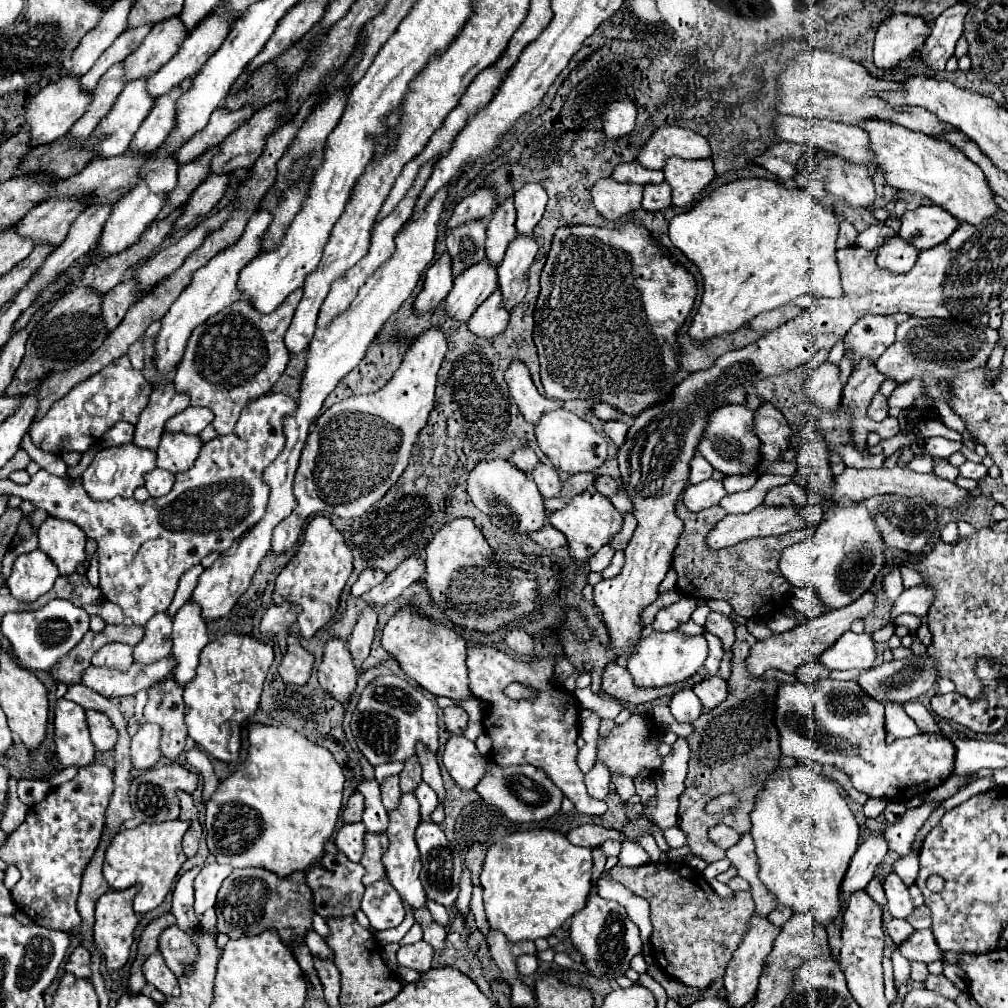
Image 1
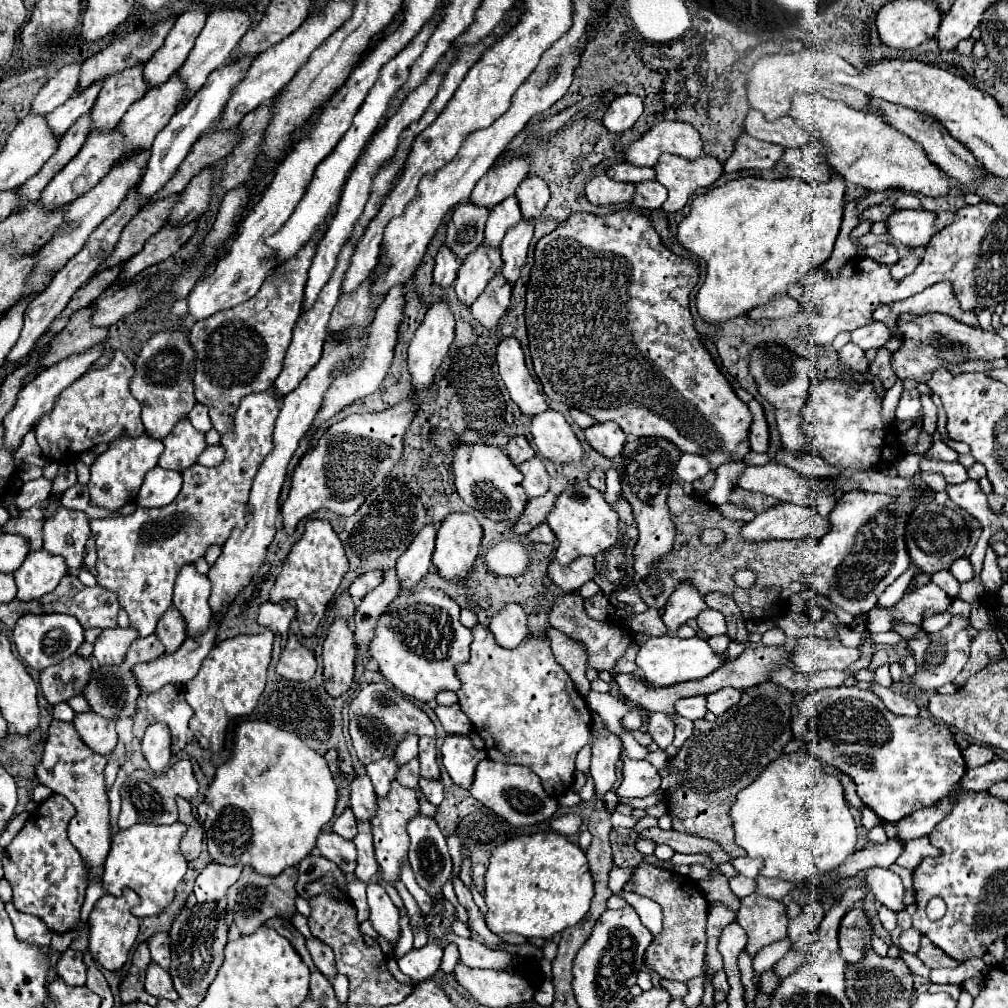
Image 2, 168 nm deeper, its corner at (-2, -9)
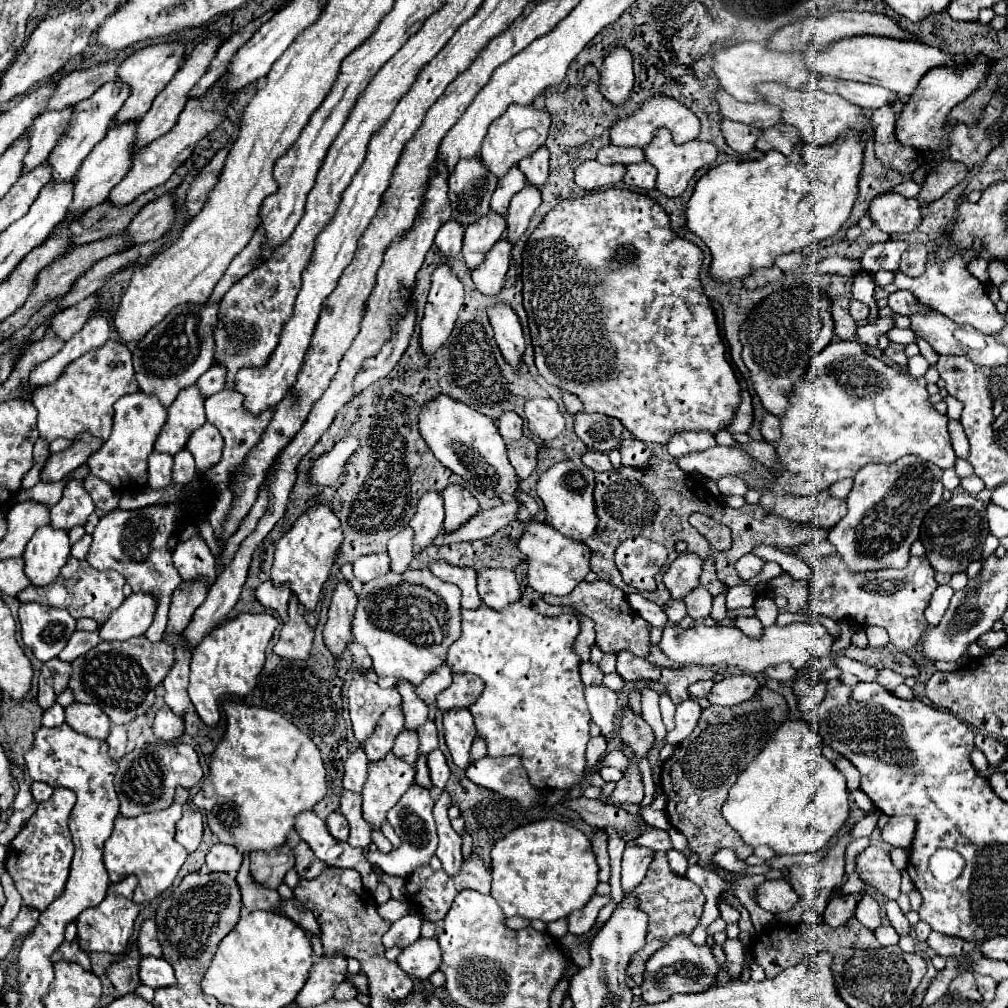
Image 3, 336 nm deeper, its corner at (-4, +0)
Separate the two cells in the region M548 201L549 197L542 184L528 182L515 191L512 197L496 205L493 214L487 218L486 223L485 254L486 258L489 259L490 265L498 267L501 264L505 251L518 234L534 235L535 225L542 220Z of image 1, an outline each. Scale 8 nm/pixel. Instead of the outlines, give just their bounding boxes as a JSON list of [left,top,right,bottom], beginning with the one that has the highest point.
[[512,182,549,236],[485,197,516,267]]

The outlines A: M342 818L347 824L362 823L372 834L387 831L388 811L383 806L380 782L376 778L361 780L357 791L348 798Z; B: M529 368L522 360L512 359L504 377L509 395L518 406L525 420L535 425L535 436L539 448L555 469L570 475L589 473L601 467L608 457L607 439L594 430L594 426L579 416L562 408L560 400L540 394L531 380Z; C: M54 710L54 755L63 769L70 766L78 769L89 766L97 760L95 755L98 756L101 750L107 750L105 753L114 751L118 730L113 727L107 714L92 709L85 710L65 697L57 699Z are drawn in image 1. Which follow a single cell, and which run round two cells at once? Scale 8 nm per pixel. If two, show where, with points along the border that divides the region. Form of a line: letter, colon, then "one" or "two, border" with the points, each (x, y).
A: two, border (357, 790), (363, 798), (362, 822)
B: two, border (560, 407), (550, 409), (544, 413), (535, 425)
C: two, border (86, 710), (84, 712), (86, 726), (97, 753)

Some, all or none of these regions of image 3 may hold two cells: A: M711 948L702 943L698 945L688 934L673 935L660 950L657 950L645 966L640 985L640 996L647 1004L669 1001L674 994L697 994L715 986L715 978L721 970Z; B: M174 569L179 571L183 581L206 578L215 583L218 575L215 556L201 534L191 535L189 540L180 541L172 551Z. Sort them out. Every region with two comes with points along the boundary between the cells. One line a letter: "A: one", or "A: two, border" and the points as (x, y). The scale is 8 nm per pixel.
A: one
B: one

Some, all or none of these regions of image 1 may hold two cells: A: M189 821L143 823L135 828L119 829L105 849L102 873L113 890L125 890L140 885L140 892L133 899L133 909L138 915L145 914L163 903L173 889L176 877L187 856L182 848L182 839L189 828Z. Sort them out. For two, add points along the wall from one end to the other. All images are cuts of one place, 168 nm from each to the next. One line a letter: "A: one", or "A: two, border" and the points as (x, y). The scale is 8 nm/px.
A: one

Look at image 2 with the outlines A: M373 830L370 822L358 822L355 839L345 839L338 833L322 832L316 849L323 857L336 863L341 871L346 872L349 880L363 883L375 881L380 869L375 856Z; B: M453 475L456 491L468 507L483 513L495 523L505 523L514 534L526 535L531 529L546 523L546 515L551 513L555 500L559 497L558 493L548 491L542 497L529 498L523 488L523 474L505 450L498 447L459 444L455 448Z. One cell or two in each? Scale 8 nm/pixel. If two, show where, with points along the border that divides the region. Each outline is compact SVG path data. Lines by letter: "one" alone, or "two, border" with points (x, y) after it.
A: two, border (353, 840), (356, 850), (355, 868), (353, 870), (355, 878)
B: two, border (530, 498), (526, 502), (526, 507), (518, 520), (510, 528)

